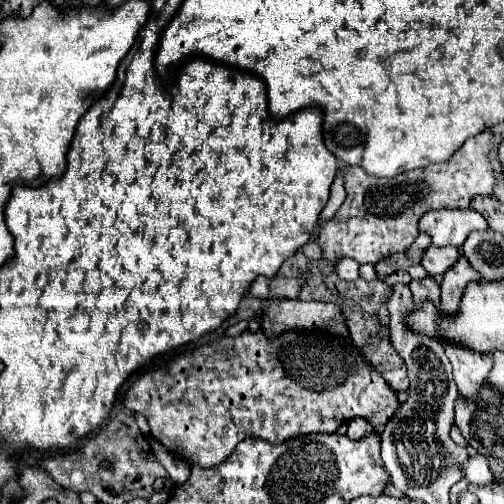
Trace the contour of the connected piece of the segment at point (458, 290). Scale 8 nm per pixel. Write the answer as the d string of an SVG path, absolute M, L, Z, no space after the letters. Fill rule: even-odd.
M462 256L460 262L456 262L456 266L452 266L452 270L448 270L444 274L444 280L440 284L442 290L442 314L446 316L454 316L458 312L458 304L462 300L464 288L470 282L480 282L480 274L476 274L476 270L472 270L470 262Z

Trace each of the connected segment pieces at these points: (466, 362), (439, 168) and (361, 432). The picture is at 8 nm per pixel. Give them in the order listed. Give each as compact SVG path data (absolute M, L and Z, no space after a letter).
M444 342L444 348L446 356L454 366L454 380L458 384L460 394L476 394L476 390L480 390L488 372L492 370L492 354L460 348L450 342Z
M484 130L478 136L468 138L448 162L414 168L394 178L376 178L364 174L360 166L342 164L338 174L344 172L346 200L334 218L320 226L318 244L324 250L322 260L334 266L340 258L348 256L358 264L376 264L380 258L404 252L412 246L418 236L418 218L424 212L436 208L470 208L470 202L476 196L492 196L496 178L488 160L490 150L492 130Z
M352 418L348 422L348 438L352 440L358 440L358 438L364 438L368 432L372 432L372 424L366 420L366 418Z

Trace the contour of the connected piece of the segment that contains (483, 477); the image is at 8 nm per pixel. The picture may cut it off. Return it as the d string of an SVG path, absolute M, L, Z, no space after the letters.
M472 456L468 458L468 462L464 466L460 466L464 472L464 478L468 478L470 482L476 482L476 484L494 484L494 478L492 478L492 472L488 468L488 462L484 456Z

